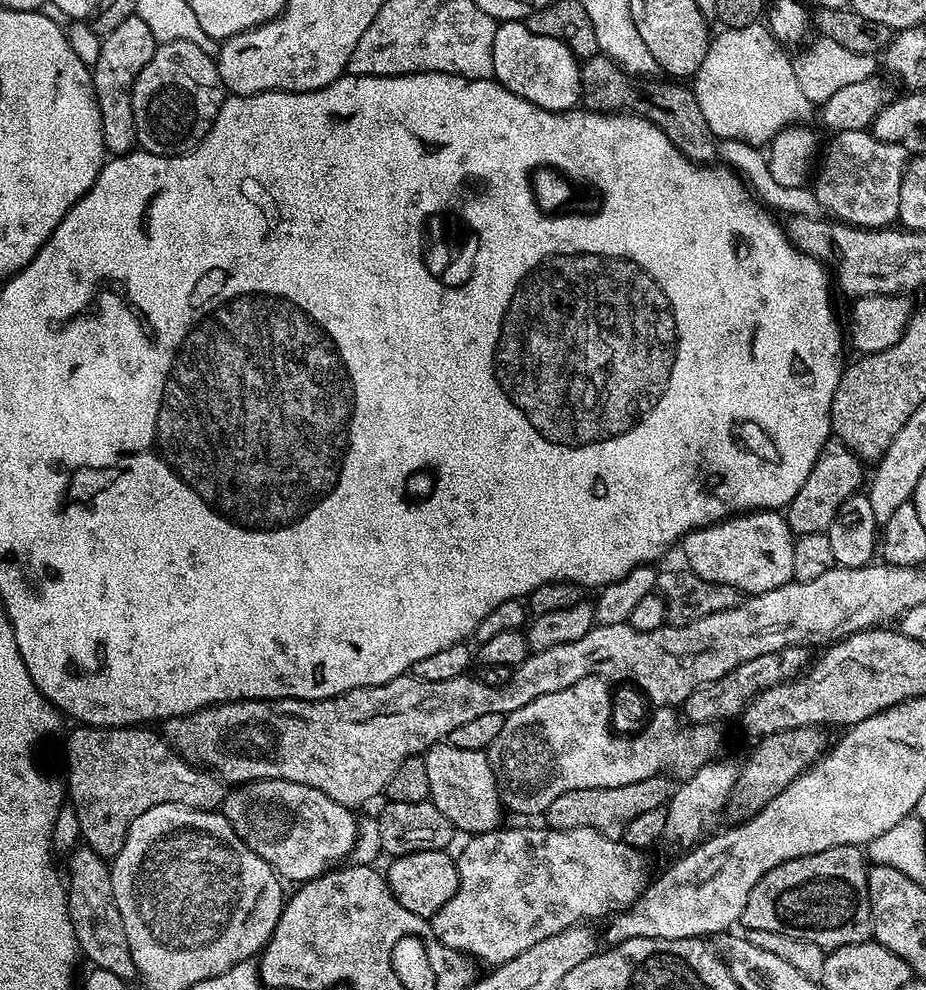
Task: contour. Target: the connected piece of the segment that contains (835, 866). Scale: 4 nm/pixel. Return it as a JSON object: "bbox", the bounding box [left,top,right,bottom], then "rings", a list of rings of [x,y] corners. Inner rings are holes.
{"bbox":[739,845,872,950],"rings":[[[838,845],[774,866],[750,890],[739,923],[747,930],[770,930],[831,950],[872,939],[868,897],[870,864],[863,847]]]}

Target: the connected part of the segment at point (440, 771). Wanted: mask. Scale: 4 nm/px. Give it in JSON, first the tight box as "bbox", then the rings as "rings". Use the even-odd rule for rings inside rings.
{"bbox":[424,741,503,836],"rings":[[[447,741],[432,744],[424,754],[430,783],[429,799],[459,832],[468,836],[495,831],[501,825],[503,799],[496,772],[485,751],[465,750]]]}

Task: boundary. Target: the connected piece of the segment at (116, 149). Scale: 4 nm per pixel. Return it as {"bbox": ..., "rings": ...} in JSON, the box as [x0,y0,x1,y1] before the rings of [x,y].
{"bbox":[91,14,157,156],"rings":[[[134,14],[106,33],[102,39],[98,62],[91,65],[92,89],[102,118],[104,146],[112,156],[123,156],[125,152],[131,152],[137,147],[132,87],[142,66],[146,66],[146,62],[154,58],[157,47],[154,34],[150,34],[150,26],[146,26],[146,22],[142,22],[142,18]]]}

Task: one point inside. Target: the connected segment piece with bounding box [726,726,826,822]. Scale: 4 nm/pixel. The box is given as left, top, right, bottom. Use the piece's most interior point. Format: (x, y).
(780, 758)

